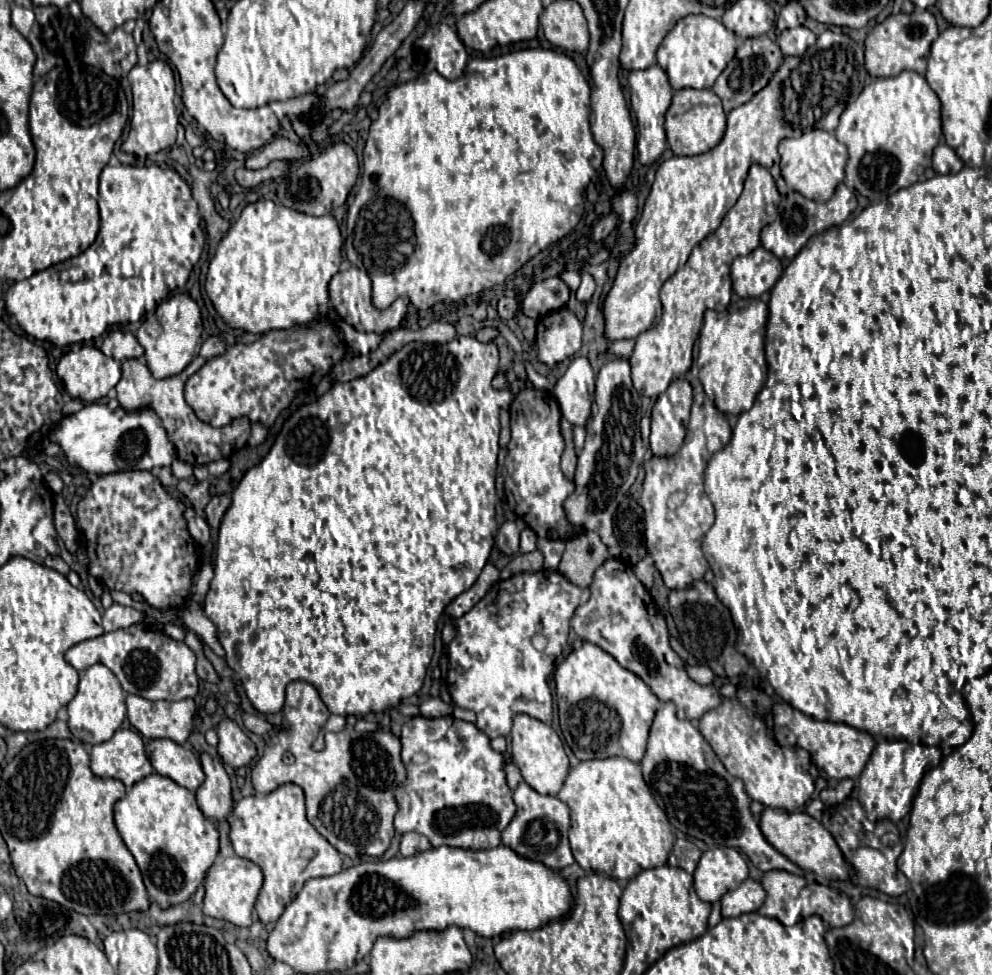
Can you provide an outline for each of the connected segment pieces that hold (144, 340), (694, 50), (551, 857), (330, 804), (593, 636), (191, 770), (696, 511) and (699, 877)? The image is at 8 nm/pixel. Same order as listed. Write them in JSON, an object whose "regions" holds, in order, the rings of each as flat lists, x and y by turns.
{"regions":[[[175,294,163,300,157,306,155,316,141,324,141,328,137,330,137,340,145,348,145,358,151,374,155,378,169,378,179,374,193,360,197,346,201,342,201,332,203,332,201,308,189,294]],[[689,14,681,18,661,42,657,50,657,64,667,72,673,90,681,88,703,90,715,84,717,76,735,56,735,48,737,48,737,36,731,30,727,30,721,20,703,14]],[[521,782,513,790,513,802,517,806,515,818,509,822,509,826,501,832,501,840,507,848,517,852,519,856,527,860,535,860,545,864,551,870,561,870,565,866,571,866,573,854,567,840,569,830,569,808,555,796,543,796,537,794,529,784]],[[297,680,287,686,287,700,283,706,283,720,287,724,271,744,265,746,263,758,251,770,251,782,255,792,267,794,285,782,293,782,303,788,307,798,307,820,315,830,325,836,339,852,357,856,383,856,395,834,393,816,397,804,393,800,393,788,405,778,401,762,401,744,391,732,379,730,367,738,353,732,351,716,345,730,325,734,325,750,315,752,311,748,321,726,329,720,329,710,319,698,313,684]],[[605,560,589,586,591,598,573,614,571,626,579,638,601,646,623,668,641,676,659,700,671,700,677,706,681,720,699,720,705,712,719,706,721,696,713,684,701,686,689,678,685,662,669,644,669,630,665,618,653,604,651,594,635,576,633,566,625,560]],[[151,740,147,744,147,752,155,772,161,776,171,778,191,792,203,784,205,774,201,770,197,754,191,748,181,746,173,740]],[[697,394,690,412,689,424,686,428,685,442,681,446,681,450,675,456,669,458,659,458,653,456,651,460,643,462,645,468,645,480,643,480,643,492,639,496,639,506,645,512,645,540,647,540,647,550,655,560,657,570,663,576,663,582,669,590,679,590,689,586,695,580,701,580,703,574,709,570,709,562,703,556,701,550,701,542,703,536,707,534,707,530,711,528,711,524,715,522,715,514,713,514,713,504,709,500,709,496,703,490,703,474,707,468,709,458,717,452,723,450,731,440,731,428,727,422,727,416,721,414,719,410,715,410,705,394]],[[713,848,703,852,693,872,693,886,701,900,717,902,725,892,747,880,747,876,749,866,735,848]]]}

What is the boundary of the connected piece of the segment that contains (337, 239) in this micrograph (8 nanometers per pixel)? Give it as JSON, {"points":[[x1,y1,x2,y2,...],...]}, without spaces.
{"points":[[257,200,249,206,243,208,239,220,229,228,229,232,221,238,219,246,217,246,217,252,209,264,209,272,207,272,207,280,205,280,205,290,215,306,215,310,223,316,223,320,233,326,233,328,239,328,239,330,245,330,245,332,251,332,251,334,263,334,263,332,269,332,269,330,277,330,277,328,291,328,295,324,308,324,311,321,318,320,327,316,329,311,329,282,331,278,339,272,339,264,341,264,341,246,343,246,343,238,341,238,341,232,339,232,339,224,335,220,333,214,327,214,327,216,307,216,303,212,297,212,297,210,291,210,291,208,285,208,285,206,277,206,275,202,271,200]]}

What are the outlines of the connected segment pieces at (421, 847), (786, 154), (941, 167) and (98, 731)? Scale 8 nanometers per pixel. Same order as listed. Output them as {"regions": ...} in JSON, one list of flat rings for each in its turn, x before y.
{"regions":[[[407,832,401,838,401,856,413,856,413,854,425,852,429,848,431,848,431,844,429,844,429,840,423,834]],[[809,130,801,134,799,138,783,138,779,142,779,154,781,154,781,174,787,186,801,192,803,196,825,202,833,196,839,182,845,178,845,162,847,162,847,148,837,142,837,138,831,132,823,130]],[[941,142,933,152,933,170,937,174,947,174,947,172,959,172,959,168,963,168,959,156,947,144]],[[95,664,83,670,79,680,79,692,67,704,67,710,69,710,69,730,73,732,73,736,77,736,81,742,87,742,87,744,101,744,101,742,107,742,123,724,125,694,115,674,107,666]]]}

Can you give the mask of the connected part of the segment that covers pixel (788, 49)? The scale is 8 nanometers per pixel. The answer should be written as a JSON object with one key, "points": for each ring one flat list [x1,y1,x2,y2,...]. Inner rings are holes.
{"points":[[805,26,783,30,777,44,785,56,801,56,811,44,815,44,815,34]]}

